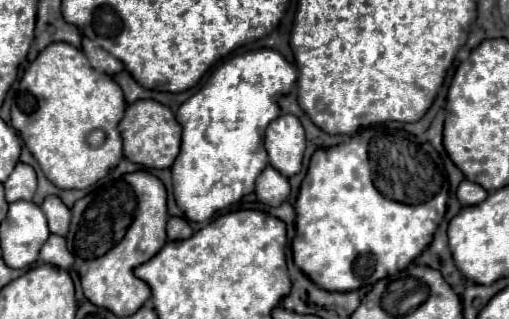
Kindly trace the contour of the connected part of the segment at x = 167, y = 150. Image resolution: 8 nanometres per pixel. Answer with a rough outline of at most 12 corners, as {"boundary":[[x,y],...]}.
{"boundary":[[153,99],[127,105],[125,157],[149,169],[173,165],[181,125]]}

